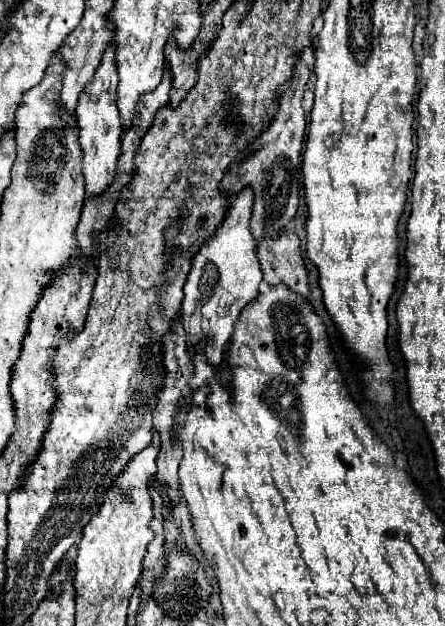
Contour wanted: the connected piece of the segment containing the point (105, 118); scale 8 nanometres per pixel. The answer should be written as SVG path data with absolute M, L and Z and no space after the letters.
M109 41L99 67L95 69L95 75L91 83L83 89L83 95L79 97L79 107L75 107L75 115L79 121L79 141L83 149L83 175L85 175L85 189L89 197L101 195L101 191L113 181L115 177L115 165L117 157L121 153L121 123L119 123L119 111L117 111L117 71L115 71L115 41Z

